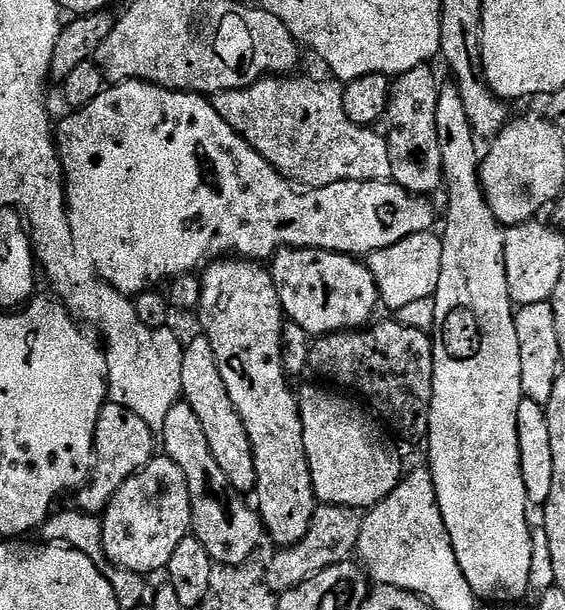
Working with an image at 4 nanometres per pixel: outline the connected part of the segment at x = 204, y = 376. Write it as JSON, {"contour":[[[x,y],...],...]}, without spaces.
{"contour":[[[199,338],[199,343],[194,343],[191,347],[189,344],[183,350],[182,371],[178,375],[178,383],[180,384],[181,398],[198,418],[198,423],[210,446],[210,455],[216,461],[216,465],[220,465],[223,480],[233,490],[235,487],[238,491],[249,492],[253,482],[250,442],[237,413],[234,412],[233,405],[224,401],[222,378],[218,376],[218,370],[214,364],[214,354],[210,348],[210,342],[206,338]]]}

